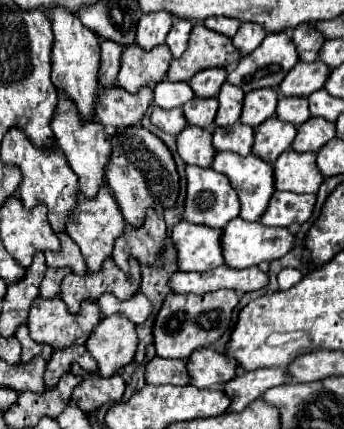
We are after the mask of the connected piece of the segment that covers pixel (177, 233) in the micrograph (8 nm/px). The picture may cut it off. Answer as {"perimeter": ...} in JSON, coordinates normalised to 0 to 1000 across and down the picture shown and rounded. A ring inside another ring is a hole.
{"perimeter":[[[523,515],[500,538],[517,632],[593,636],[645,618],[640,538]]]}

